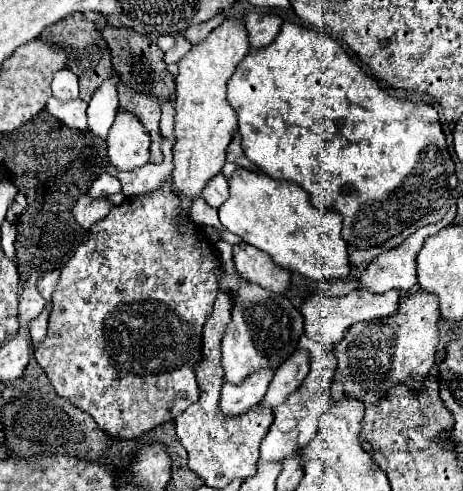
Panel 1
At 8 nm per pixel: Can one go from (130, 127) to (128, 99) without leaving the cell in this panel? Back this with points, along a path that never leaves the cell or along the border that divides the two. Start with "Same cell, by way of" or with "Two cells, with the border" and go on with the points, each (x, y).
Two cells, with the border (118, 110), (136, 115), (136, 118), (139, 118), (140, 122), (145, 126), (145, 131), (151, 138), (149, 162)

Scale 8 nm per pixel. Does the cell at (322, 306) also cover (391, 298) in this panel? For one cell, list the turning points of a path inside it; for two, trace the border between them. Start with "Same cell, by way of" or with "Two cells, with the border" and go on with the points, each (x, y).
Same cell, by way of (358, 314)

